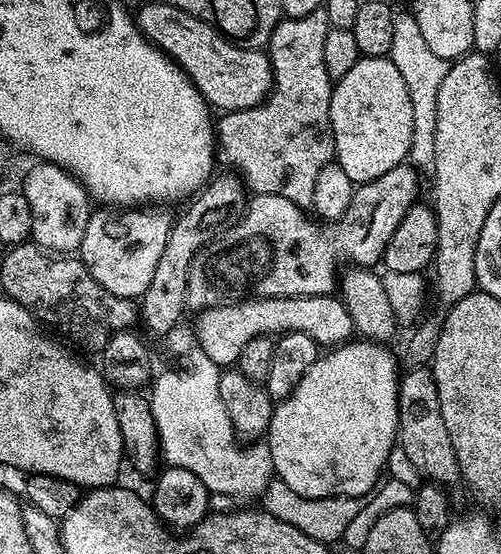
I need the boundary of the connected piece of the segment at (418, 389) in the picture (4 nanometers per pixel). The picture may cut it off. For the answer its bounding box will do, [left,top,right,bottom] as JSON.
[398,366,460,487]

